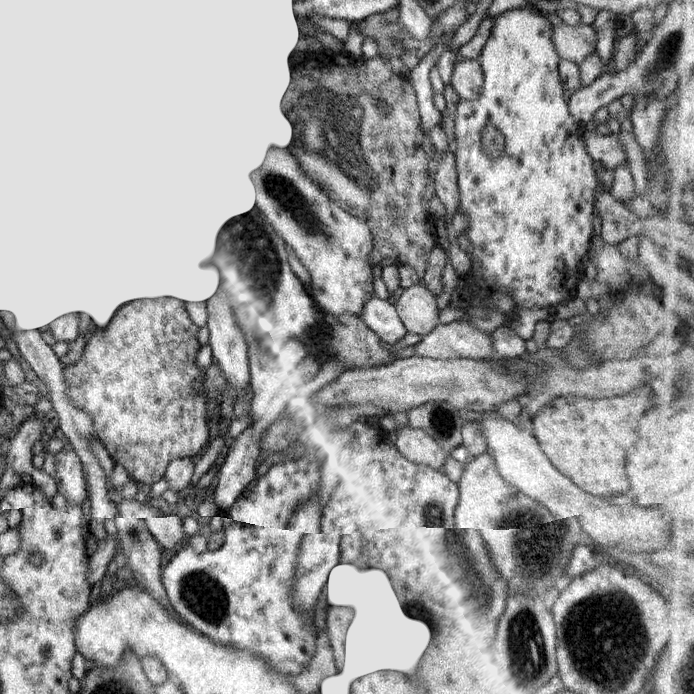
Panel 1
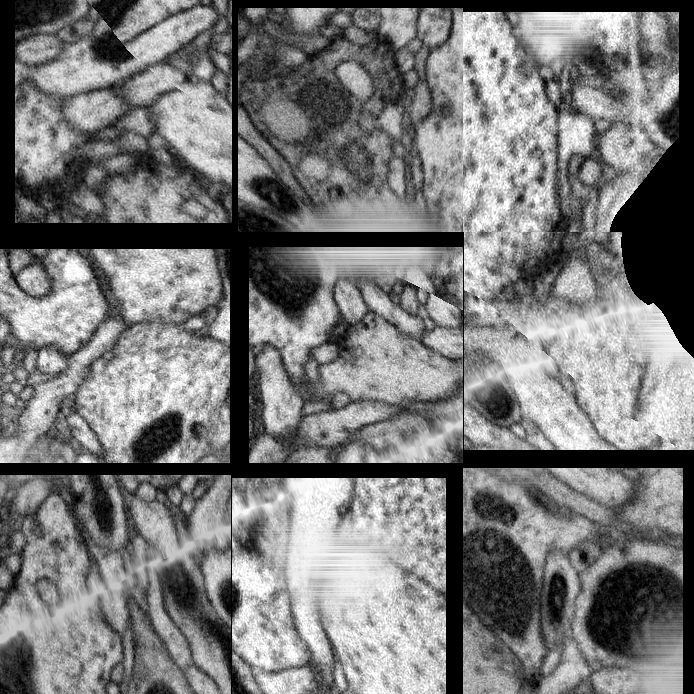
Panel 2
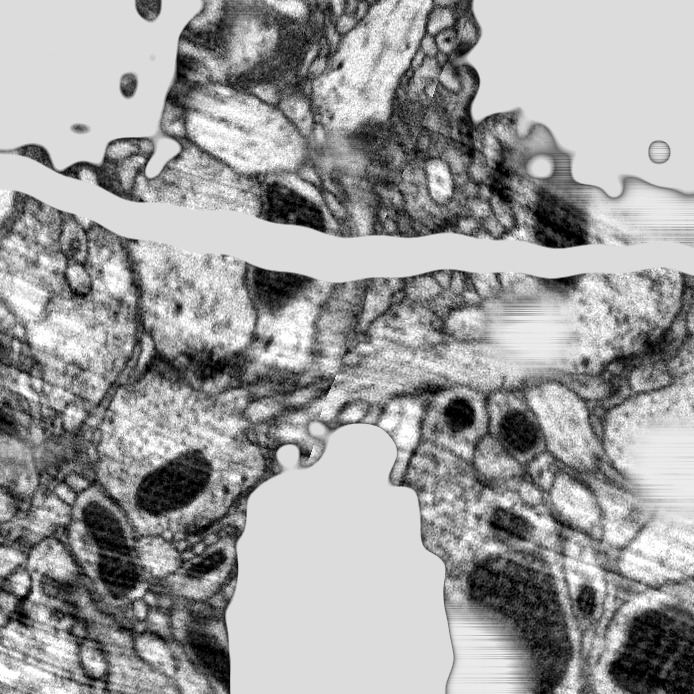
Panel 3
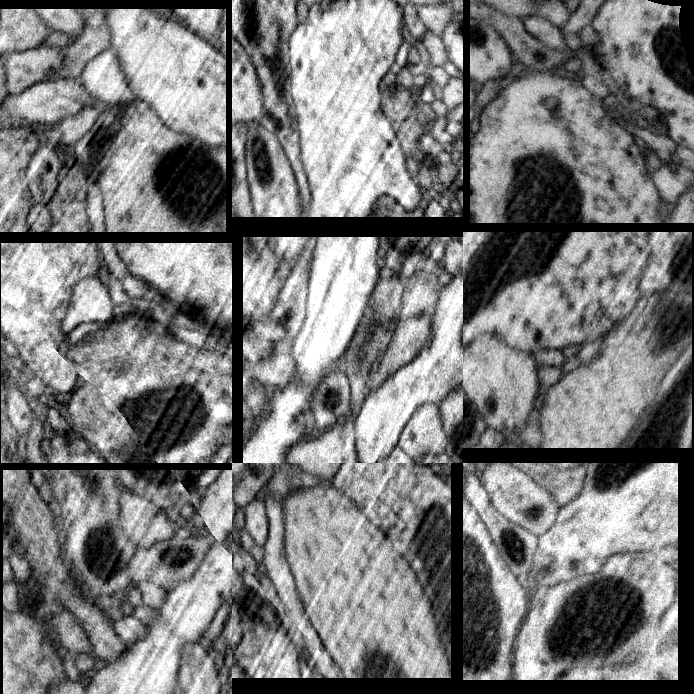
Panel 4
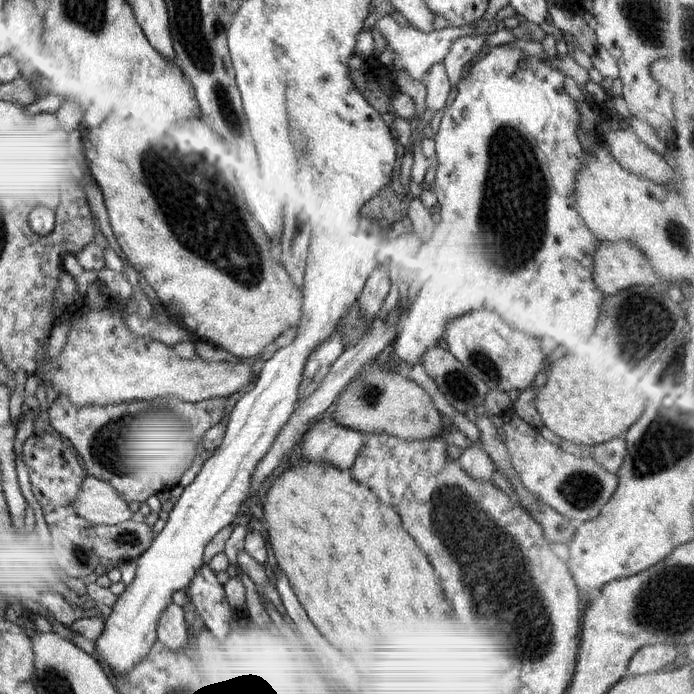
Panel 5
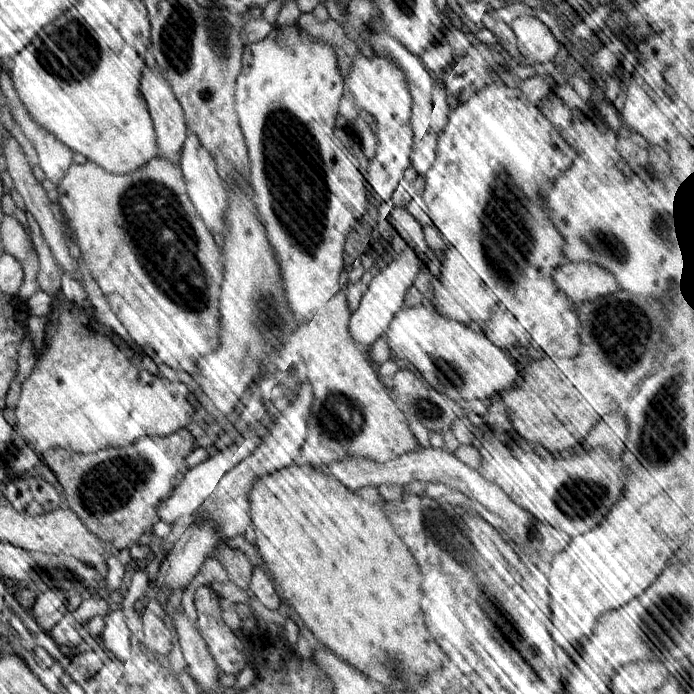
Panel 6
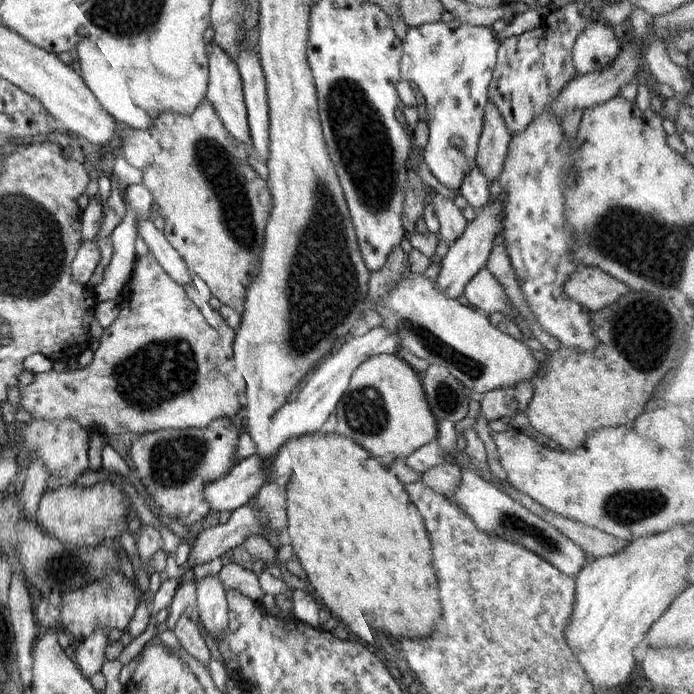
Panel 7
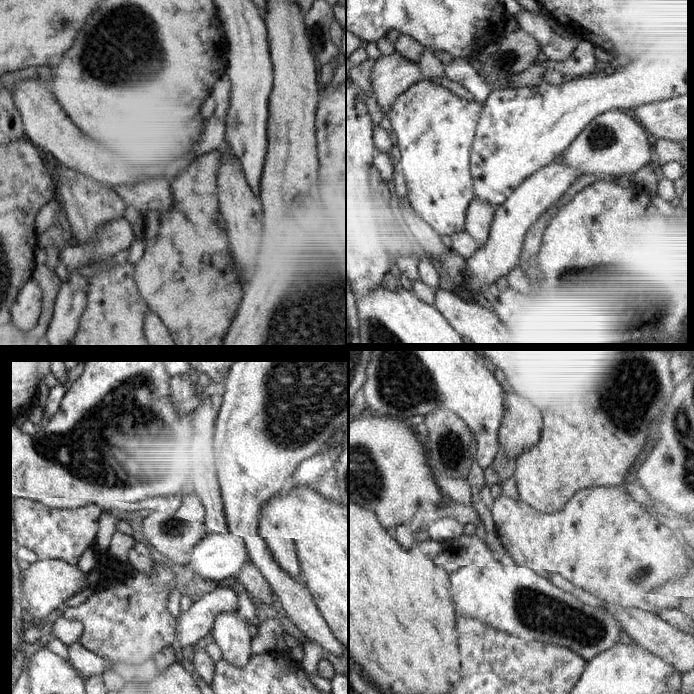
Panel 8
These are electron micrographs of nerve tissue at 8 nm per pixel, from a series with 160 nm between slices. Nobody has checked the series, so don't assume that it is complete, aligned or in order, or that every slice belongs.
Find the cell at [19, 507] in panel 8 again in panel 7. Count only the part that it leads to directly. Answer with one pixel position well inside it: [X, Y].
[65, 447]

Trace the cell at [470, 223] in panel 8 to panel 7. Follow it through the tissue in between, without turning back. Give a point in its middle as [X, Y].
[494, 140]

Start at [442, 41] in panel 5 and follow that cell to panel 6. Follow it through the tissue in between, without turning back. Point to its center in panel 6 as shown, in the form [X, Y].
[375, 86]

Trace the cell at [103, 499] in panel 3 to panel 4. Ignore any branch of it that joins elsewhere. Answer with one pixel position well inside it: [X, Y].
[82, 484]

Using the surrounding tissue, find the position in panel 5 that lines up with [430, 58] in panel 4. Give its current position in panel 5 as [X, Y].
[414, 23]

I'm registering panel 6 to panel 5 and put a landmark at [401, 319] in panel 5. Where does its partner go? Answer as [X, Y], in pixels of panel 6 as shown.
[380, 347]

